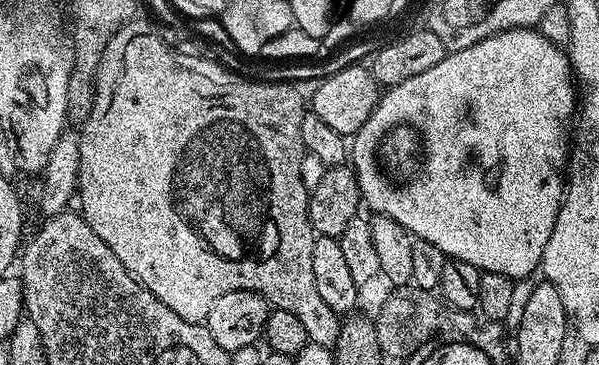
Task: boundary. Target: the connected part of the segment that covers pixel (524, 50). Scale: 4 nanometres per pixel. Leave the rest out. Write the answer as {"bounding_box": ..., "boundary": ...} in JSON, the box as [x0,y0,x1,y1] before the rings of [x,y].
{"bounding_box":[350,28,578,281],"boundary":[[[508,28],[490,38],[482,38],[482,42],[474,46],[448,52],[442,62],[438,62],[438,66],[430,66],[430,70],[425,70],[423,74],[406,78],[406,82],[398,82],[393,88],[387,89],[374,106],[370,118],[366,118],[356,135],[351,137],[350,167],[356,174],[360,199],[373,208],[371,211],[375,215],[394,218],[394,222],[411,232],[416,240],[430,242],[430,246],[442,250],[445,257],[466,262],[481,272],[508,276],[513,281],[531,277],[532,271],[541,267],[546,242],[550,242],[550,234],[554,230],[554,222],[564,200],[566,165],[570,155],[570,129],[573,127],[577,108],[578,88],[574,83],[567,51],[559,45],[551,44],[536,28]]]}

